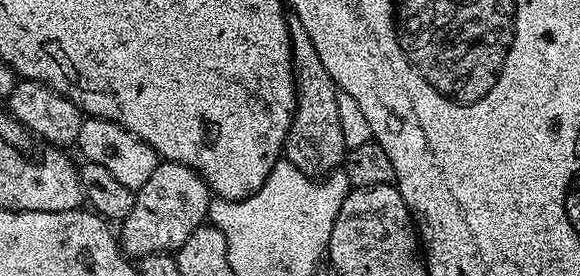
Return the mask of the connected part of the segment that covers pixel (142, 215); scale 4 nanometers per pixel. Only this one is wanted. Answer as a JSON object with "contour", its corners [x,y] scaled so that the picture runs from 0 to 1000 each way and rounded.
{"contour":[[[298,580],[278,587],[266,630],[252,645],[252,674],[233,685],[233,703],[231,761],[224,761],[224,775],[203,826],[203,880],[212,899],[214,924],[222,935],[247,935],[267,913],[302,917],[314,877],[321,877],[321,862],[328,862],[328,848],[334,848],[334,833],[357,801],[359,750],[369,717],[359,667],[334,612]]]}

